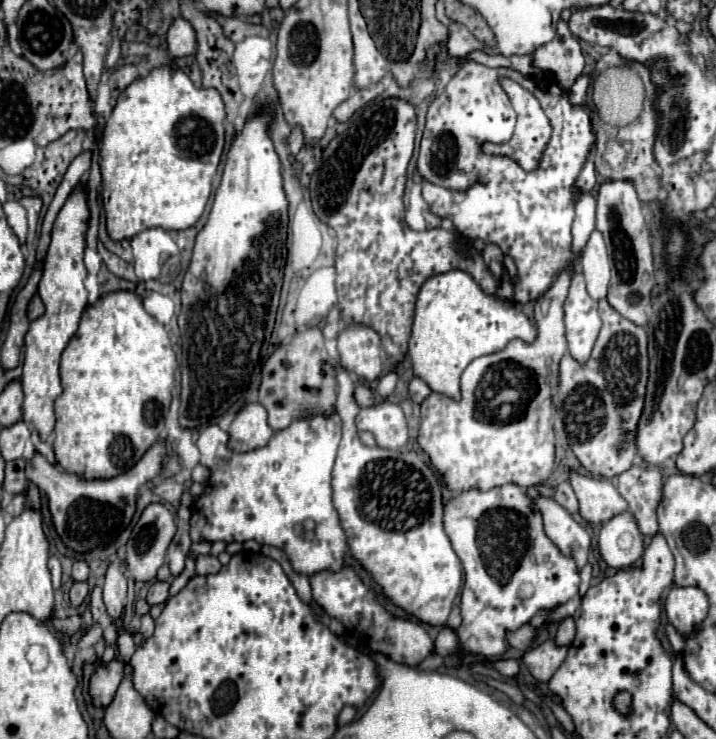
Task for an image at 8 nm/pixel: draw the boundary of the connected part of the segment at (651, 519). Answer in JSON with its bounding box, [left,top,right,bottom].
[620,465,662,537]

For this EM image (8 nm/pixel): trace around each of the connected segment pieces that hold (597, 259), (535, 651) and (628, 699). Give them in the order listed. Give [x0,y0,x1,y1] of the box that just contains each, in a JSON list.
[[582,231,610,301],[522,639,566,683],[614,691,632,715]]

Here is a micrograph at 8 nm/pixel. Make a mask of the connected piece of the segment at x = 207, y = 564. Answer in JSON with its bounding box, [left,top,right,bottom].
[196,555,220,575]

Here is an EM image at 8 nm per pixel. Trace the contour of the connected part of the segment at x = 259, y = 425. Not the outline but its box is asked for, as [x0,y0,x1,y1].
[228,403,274,453]

